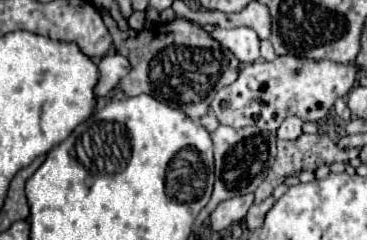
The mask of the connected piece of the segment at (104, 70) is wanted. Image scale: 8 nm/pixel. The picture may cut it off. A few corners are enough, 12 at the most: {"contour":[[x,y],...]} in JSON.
{"contour":[[122,55],[98,61],[96,99],[106,97],[130,71]]}

